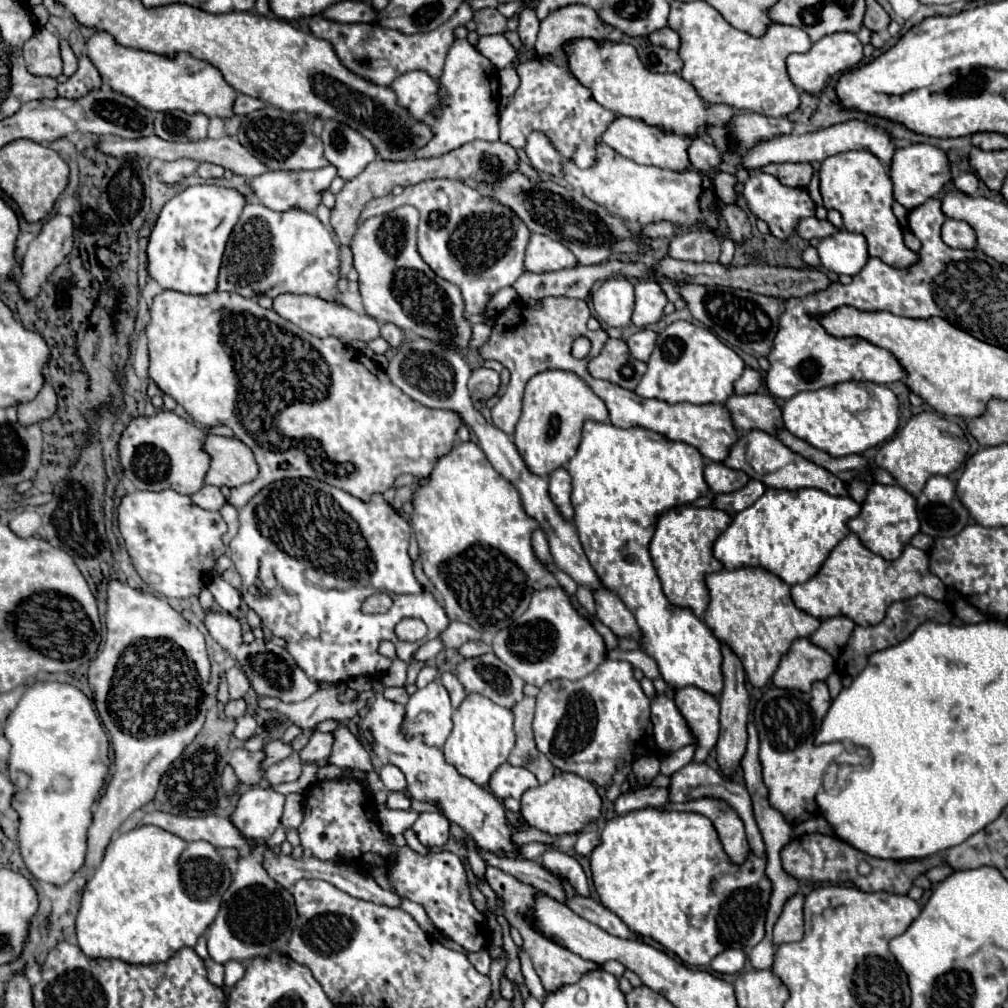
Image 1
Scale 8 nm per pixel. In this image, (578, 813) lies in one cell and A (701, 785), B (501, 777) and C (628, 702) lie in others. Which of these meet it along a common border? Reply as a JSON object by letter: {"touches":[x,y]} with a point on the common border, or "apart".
{"A":"apart","B":{"touches":[528,789]},"C":{"touches":[577,775]}}

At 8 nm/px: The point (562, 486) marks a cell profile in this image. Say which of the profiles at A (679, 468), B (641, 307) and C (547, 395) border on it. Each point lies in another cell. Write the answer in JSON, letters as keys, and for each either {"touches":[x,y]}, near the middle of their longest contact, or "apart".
{"A":{"touches":[571,492]},"B":"apart","C":{"touches":[555,469]}}

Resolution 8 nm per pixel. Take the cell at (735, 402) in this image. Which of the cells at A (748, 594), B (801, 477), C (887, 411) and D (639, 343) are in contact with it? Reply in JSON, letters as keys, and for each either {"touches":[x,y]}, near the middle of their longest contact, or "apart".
{"A":"apart","B":{"touches":[758,429]},"C":{"touches":[781,416]},"D":"apart"}

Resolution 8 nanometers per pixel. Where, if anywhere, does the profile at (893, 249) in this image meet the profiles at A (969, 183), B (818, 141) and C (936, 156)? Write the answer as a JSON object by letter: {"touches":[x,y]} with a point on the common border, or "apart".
{"A":"apart","B":{"touches":[856,150]},"C":{"touches":[892,187]}}

